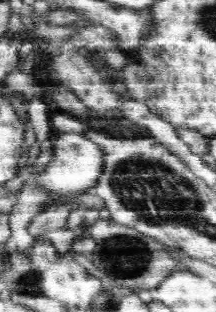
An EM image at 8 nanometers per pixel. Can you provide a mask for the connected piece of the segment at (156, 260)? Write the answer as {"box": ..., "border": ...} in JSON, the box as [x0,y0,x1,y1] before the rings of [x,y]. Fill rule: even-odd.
{"box":[88,218,188,291],"border":[[[111,218],[97,220],[92,227],[88,228],[88,236],[96,242],[96,248],[89,258],[100,271],[107,275],[106,283],[113,288],[139,288],[153,291],[174,272],[174,269],[188,271],[185,265],[181,265],[169,254],[163,244]]]}

